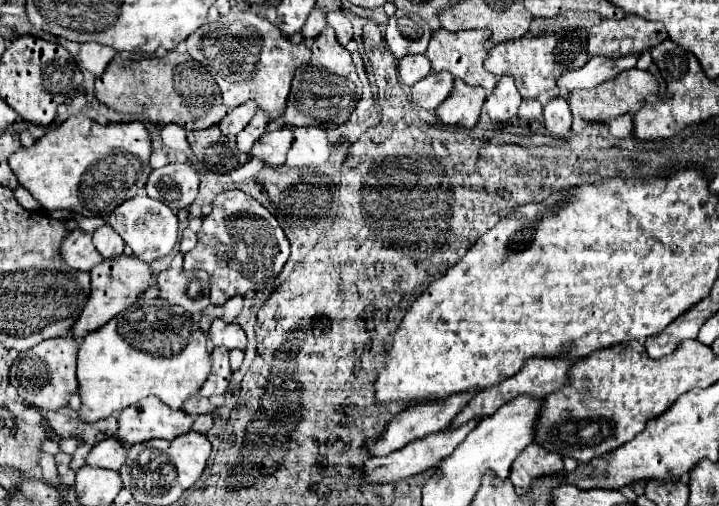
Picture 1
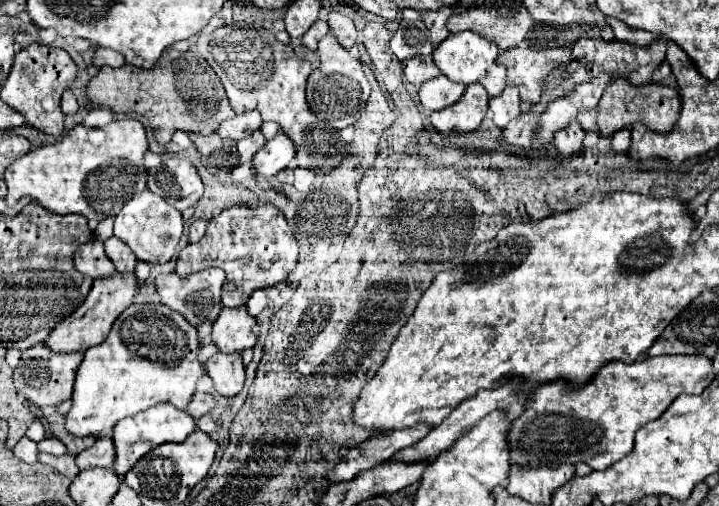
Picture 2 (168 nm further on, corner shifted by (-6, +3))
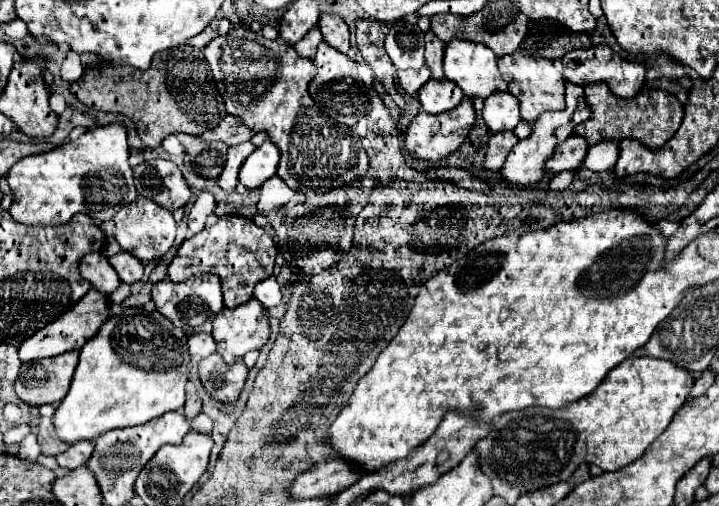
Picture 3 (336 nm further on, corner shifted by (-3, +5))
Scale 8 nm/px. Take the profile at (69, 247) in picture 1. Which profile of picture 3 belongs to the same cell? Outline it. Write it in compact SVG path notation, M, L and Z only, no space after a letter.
M88 253L86 257L82 257L80 275L104 295L110 295L120 285L120 277L118 273L114 273L114 267L108 263L108 257L104 253Z

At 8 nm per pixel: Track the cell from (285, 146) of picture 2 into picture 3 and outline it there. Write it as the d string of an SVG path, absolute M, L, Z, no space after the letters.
M266 139L260 147L256 147L250 153L250 157L240 167L240 175L238 175L240 183L246 189L260 187L260 183L264 183L266 179L270 179L276 173L278 161L280 161L278 147L274 145L274 141Z

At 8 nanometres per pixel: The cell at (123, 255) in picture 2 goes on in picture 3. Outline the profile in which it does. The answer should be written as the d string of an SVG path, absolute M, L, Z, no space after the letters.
M120 251L120 253L110 257L110 263L124 283L136 283L142 279L144 267L142 267L142 261L138 261L134 255Z

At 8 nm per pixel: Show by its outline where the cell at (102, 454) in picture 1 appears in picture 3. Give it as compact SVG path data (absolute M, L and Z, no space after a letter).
M78 441L68 451L64 451L62 455L58 455L56 461L58 461L60 467L76 469L76 467L86 465L86 461L90 459L92 453L94 453L94 443L92 441Z

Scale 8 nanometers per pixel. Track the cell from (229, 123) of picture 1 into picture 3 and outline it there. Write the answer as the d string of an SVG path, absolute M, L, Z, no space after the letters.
M228 115L216 129L206 131L202 137L208 141L224 141L228 145L240 145L248 139L252 139L254 131L250 127L246 127L238 117Z

